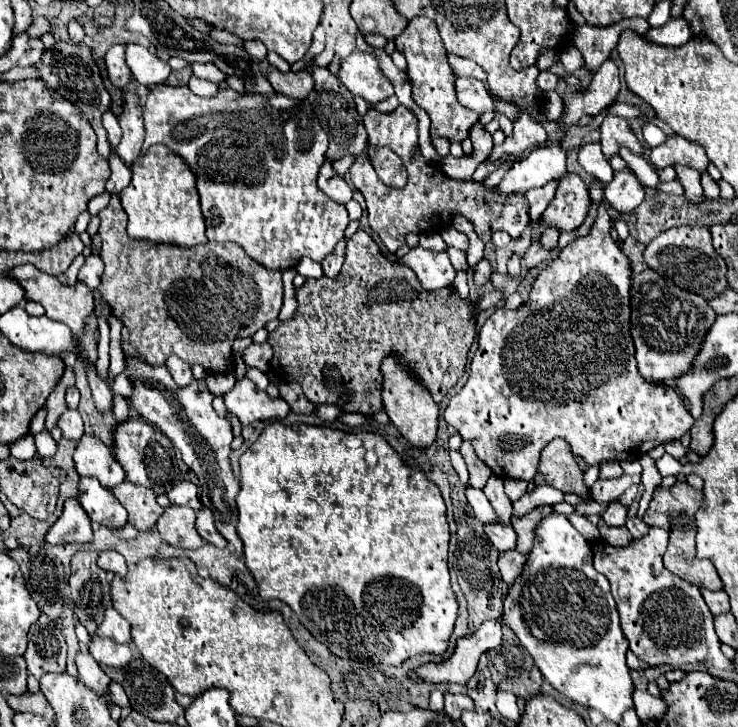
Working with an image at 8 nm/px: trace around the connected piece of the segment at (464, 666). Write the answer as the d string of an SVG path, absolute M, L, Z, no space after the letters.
M500 621L482 623L476 633L456 641L454 653L442 663L424 663L412 675L416 681L428 683L466 683L474 673L484 651L494 649L500 641Z

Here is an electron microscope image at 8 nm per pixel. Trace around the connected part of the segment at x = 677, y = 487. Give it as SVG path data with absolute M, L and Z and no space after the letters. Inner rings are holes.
M676 481L670 489L658 489L650 501L648 511L644 513L642 521L648 525L656 525L656 527L664 527L670 533L670 543L668 549L664 553L664 565L666 569L670 569L674 575L678 575L680 579L696 585L696 587L704 587L710 591L720 591L722 589L722 579L718 577L718 571L714 569L714 565L710 561L698 561L696 559L696 521L694 515L698 511L698 507L702 505L702 491L694 489L692 485L688 485L686 481L680 483Z

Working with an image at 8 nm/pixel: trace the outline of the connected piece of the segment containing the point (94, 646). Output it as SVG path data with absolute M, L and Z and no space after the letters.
M92 635L92 641L90 641L88 649L90 649L90 655L100 665L126 667L132 661L132 649L128 645L120 645L116 641L110 641L108 637Z

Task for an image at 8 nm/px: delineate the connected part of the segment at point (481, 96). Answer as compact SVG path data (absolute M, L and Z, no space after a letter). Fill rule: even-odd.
M458 77L455 81L456 94L460 104L475 112L492 107L492 99L484 89L482 81L472 77Z

